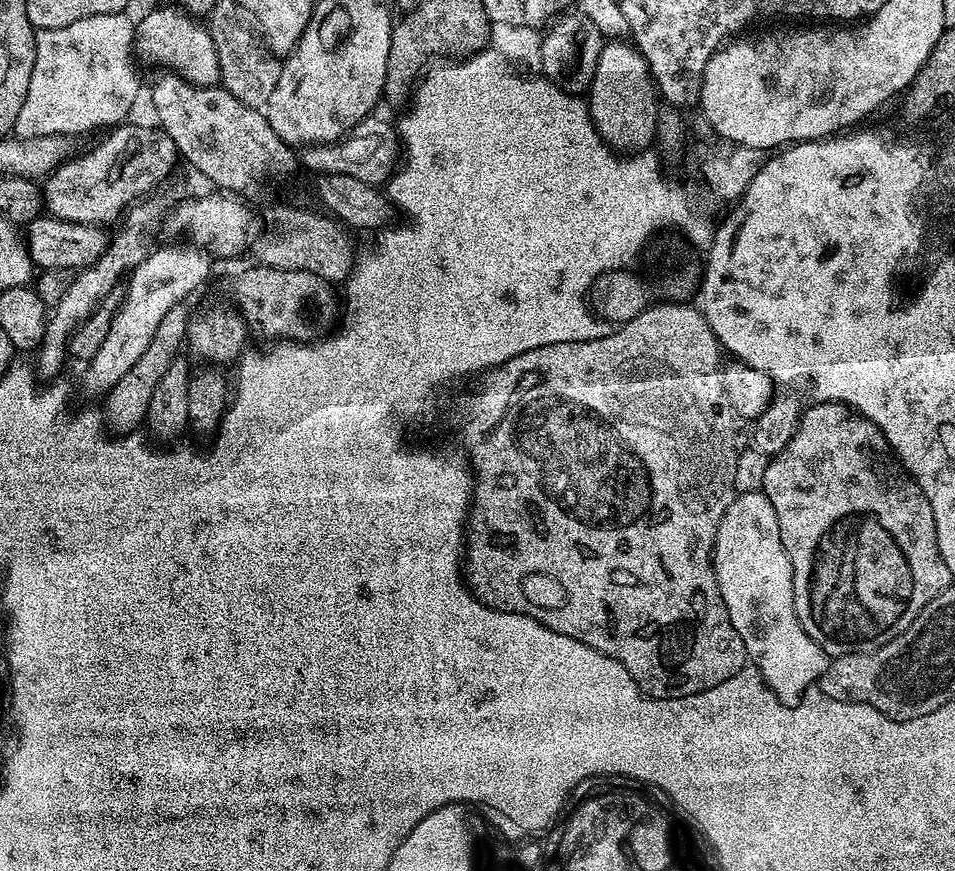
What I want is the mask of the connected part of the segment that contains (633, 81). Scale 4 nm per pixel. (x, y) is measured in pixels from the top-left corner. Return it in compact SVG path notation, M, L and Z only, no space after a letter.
M616 38L603 45L594 66L592 84L586 91L586 99L598 134L615 151L635 154L653 147L656 140L658 89L644 55L631 43Z

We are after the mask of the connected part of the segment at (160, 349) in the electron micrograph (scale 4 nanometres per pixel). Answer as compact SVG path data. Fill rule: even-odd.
M187 303L175 304L166 312L157 333L154 334L153 341L146 346L145 353L134 362L126 374L122 374L122 378L118 378L116 385L103 397L102 416L113 433L135 432L145 423L154 386L158 386L158 382L166 374L167 367L176 355L179 355L180 348L187 339L188 323L191 320L191 311L188 307Z

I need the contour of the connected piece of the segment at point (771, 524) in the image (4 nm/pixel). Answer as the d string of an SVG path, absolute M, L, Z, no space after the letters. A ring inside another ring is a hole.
M763 491L737 494L730 502L726 514L722 514L722 522L712 547L712 568L716 572L726 614L730 614L730 622L734 622L734 630L738 630L738 638L742 638L748 651L748 660L762 674L769 693L782 704L791 706L800 703L828 668L830 657L822 650L822 646L818 646L818 642L814 642L814 638L810 638L810 634L806 634L802 622L798 622L798 614L794 610L790 558L782 546L778 514L774 514L774 506L770 506Z

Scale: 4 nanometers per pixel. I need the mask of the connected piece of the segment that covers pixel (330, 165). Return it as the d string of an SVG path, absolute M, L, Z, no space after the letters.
M369 118L358 122L347 136L342 136L331 144L310 144L299 153L298 160L312 171L312 174L350 174L350 178L358 178L358 182L366 182L380 186L398 167L398 157L402 149L398 132L384 120Z

